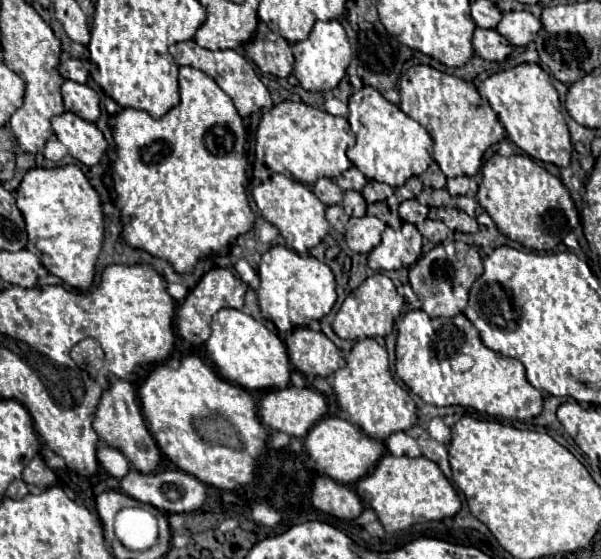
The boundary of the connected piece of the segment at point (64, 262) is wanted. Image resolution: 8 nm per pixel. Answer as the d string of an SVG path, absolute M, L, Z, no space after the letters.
M76 165L58 169L30 169L16 189L16 205L24 215L28 245L42 265L66 285L88 291L94 281L94 265L104 239L104 213L100 197Z

